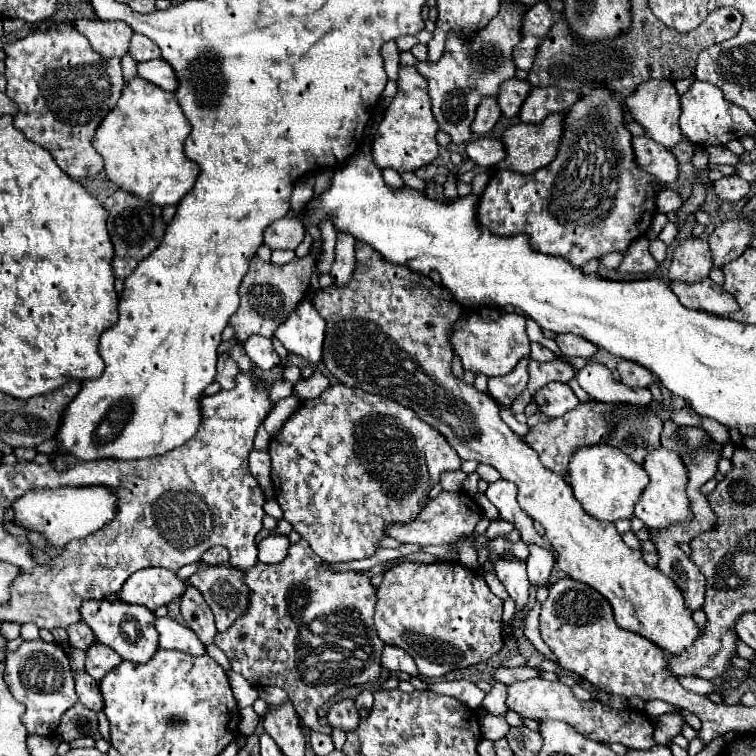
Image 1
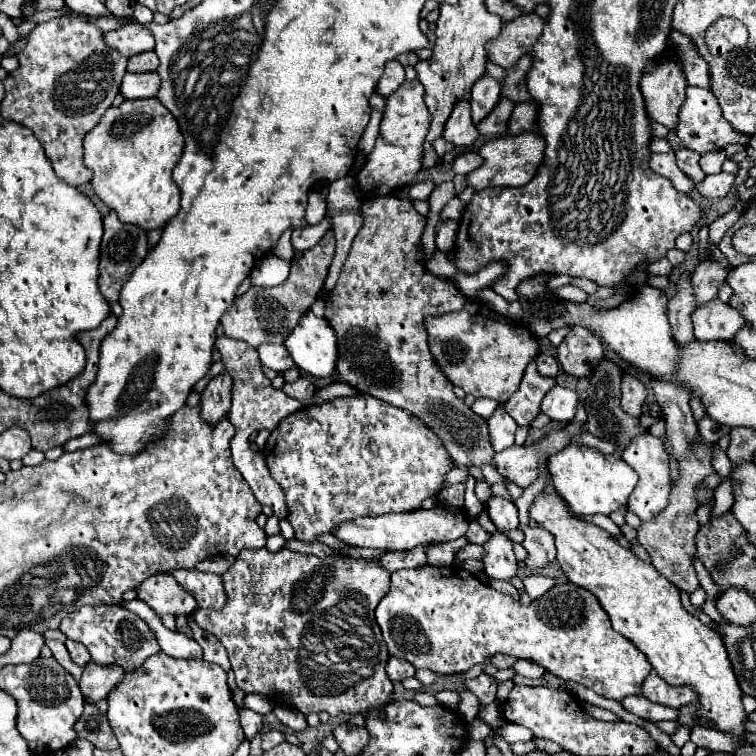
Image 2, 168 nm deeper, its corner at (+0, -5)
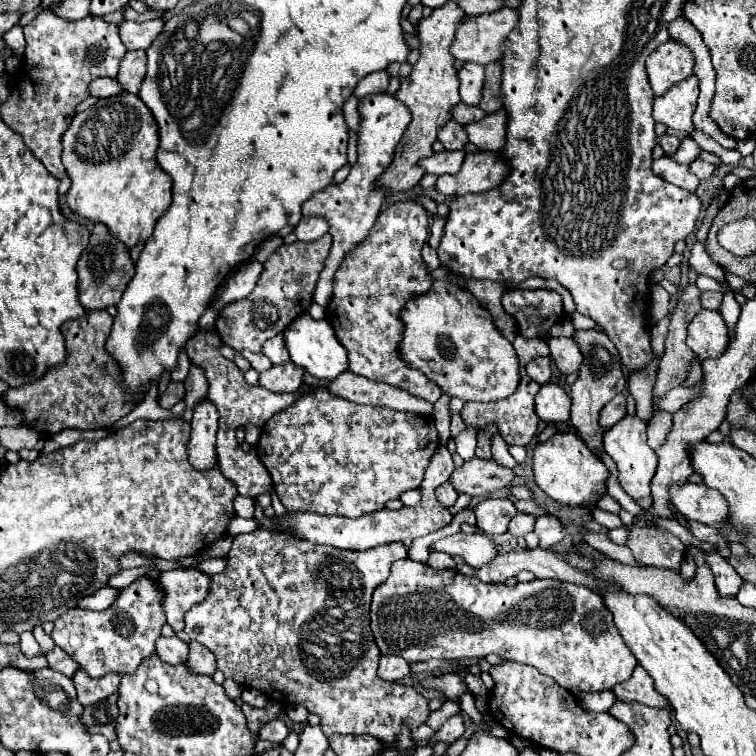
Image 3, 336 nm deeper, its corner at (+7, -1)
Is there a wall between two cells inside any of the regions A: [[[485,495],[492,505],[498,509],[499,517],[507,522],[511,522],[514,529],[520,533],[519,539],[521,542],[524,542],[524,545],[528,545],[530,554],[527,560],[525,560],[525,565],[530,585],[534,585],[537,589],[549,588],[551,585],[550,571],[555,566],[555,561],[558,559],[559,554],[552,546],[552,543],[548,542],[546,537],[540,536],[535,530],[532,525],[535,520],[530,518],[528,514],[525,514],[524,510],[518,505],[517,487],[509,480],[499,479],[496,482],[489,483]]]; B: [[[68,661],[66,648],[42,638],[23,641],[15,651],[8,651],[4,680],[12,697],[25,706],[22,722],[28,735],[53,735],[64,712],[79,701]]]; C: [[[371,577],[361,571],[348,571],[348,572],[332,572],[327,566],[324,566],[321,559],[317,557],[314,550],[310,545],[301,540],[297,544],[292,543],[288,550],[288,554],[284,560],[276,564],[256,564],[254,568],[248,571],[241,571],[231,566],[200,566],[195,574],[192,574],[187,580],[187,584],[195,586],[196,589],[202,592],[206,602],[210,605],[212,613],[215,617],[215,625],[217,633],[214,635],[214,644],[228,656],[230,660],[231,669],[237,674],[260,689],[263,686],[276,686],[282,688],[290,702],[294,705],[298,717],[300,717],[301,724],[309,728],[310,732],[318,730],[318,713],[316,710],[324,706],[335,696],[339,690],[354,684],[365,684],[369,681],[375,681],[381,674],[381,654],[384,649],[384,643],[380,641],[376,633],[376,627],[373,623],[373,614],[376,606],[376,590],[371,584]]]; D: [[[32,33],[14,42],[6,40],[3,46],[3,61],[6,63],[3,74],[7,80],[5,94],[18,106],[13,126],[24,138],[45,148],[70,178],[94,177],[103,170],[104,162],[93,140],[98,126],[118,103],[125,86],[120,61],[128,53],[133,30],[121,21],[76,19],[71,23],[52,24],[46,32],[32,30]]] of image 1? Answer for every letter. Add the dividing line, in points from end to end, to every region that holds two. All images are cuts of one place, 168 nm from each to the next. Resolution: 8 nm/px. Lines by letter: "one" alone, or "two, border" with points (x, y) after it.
A: two, border (528, 546), (530, 544), (540, 545), (547, 549), (555, 560)
B: one
C: two, border (245, 571), (243, 580), (249, 590), (249, 606), (229, 627), (224, 631), (217, 632)
D: two, border (71, 23), (87, 39), (88, 45), (101, 57), (117, 56), (120, 59)

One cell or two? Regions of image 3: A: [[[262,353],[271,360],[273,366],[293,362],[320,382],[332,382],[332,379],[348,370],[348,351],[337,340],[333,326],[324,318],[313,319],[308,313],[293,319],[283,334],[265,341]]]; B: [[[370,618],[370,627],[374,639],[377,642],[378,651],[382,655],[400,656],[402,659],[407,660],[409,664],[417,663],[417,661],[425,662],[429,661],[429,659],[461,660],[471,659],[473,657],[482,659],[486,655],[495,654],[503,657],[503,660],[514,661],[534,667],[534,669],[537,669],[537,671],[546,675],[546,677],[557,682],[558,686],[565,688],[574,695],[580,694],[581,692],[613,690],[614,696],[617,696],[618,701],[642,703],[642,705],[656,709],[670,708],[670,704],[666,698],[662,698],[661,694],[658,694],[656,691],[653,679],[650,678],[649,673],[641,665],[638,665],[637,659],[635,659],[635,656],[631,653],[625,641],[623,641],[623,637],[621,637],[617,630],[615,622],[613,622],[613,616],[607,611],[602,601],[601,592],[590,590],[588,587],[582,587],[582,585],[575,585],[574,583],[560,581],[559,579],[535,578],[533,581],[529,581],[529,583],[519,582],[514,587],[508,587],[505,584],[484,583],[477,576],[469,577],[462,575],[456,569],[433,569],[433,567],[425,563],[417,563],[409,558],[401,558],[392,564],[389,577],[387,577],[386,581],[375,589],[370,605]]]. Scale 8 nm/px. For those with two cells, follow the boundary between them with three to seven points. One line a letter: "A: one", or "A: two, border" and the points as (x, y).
A: two, border (283, 334), (285, 348), (290, 361)
B: two, border (637, 664), (625, 680), (618, 682), (611, 689)

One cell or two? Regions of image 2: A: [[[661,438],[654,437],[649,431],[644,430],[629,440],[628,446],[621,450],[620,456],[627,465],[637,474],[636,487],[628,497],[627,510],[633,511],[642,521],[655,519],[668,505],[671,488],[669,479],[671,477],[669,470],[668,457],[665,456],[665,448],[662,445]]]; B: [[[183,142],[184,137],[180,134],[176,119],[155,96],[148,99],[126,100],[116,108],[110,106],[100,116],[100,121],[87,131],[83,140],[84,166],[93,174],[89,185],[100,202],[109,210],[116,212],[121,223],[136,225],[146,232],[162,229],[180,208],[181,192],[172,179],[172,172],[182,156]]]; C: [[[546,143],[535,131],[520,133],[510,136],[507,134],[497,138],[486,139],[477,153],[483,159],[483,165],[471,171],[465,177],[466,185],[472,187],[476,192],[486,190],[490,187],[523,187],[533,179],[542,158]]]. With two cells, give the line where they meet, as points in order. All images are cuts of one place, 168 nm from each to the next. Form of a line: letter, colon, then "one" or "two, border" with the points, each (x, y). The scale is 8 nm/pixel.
A: one
B: one
C: one

